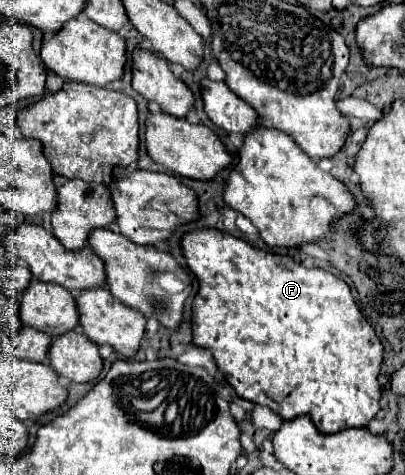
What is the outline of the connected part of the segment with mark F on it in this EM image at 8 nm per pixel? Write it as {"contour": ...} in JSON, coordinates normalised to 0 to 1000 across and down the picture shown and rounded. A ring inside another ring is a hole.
{"contour":[[[523,478],[454,491],[444,520],[494,600],[474,638],[474,722],[523,743],[538,781],[593,836],[667,857],[696,882],[760,874],[795,912],[894,899],[928,878],[938,861],[928,794],[948,731],[840,583],[785,562],[760,566],[711,537],[622,520]]]}

